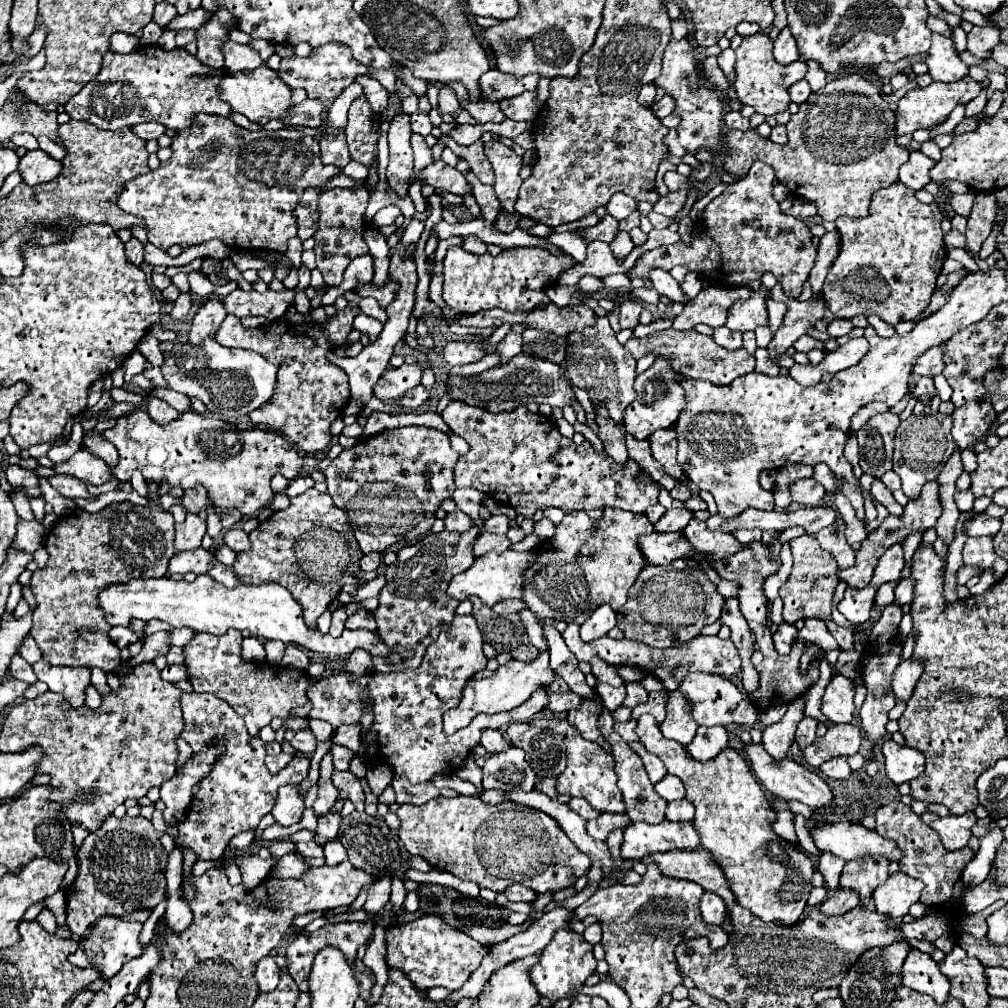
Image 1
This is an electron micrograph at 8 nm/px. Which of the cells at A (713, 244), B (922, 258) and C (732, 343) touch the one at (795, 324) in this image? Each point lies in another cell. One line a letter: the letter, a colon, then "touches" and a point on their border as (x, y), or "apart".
A: touches (784, 291)
B: touches (824, 300)
C: apart

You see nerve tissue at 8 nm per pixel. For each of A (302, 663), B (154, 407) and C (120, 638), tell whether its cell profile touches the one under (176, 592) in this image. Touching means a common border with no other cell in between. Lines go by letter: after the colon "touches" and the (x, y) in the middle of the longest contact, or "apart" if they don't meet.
A: touches (297, 645)
B: apart
C: touches (120, 625)

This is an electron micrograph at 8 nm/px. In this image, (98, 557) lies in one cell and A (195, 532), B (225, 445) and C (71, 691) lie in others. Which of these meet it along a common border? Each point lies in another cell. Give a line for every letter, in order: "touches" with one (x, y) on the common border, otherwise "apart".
A: touches (174, 538)
B: touches (153, 481)
C: touches (67, 665)

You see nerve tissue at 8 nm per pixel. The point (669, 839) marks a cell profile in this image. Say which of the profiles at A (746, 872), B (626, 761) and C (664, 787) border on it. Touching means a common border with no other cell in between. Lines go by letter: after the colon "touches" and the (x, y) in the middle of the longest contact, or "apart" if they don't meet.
A: touches (696, 832)
B: touches (648, 822)
C: apart

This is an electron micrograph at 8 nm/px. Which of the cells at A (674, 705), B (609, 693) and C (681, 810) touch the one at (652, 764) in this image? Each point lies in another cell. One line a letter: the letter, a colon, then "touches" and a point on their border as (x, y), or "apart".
A: apart
B: apart
C: apart

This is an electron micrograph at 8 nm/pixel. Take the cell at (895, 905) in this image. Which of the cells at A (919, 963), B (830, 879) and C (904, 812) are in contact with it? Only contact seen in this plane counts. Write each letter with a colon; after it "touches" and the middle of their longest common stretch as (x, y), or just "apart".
A: apart
B: apart
C: touches (914, 878)

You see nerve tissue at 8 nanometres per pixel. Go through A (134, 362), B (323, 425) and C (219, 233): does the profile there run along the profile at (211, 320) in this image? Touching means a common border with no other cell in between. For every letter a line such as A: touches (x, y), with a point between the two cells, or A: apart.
A: apart
B: touches (219, 326)
C: apart

